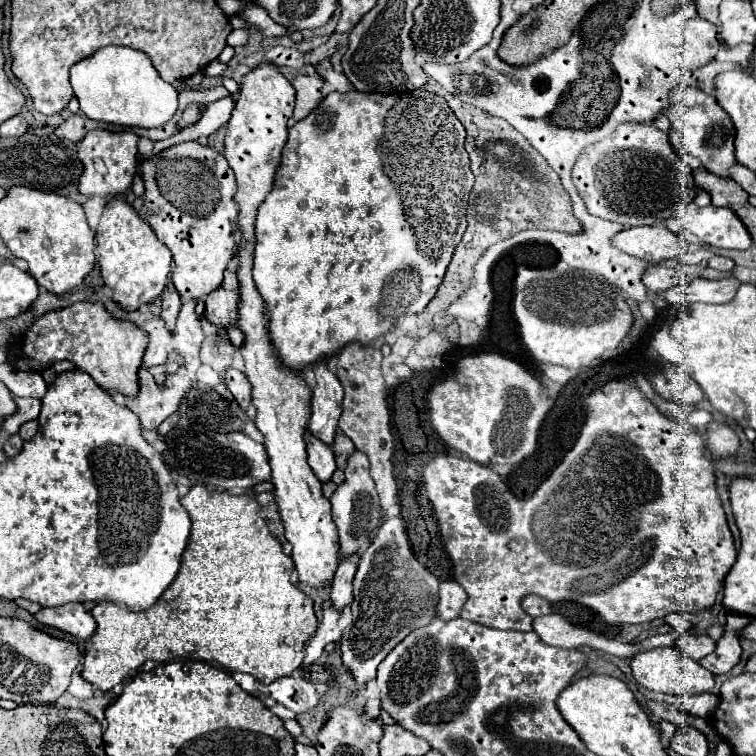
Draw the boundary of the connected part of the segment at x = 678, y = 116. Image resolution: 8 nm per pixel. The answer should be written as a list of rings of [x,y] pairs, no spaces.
[[[677,86],[671,92],[671,106],[665,110],[673,130],[679,134],[679,142],[683,144],[685,152],[697,156],[701,164],[719,176],[729,176],[729,166],[735,160],[735,128],[729,120],[729,114],[719,106],[719,102],[693,86]]]

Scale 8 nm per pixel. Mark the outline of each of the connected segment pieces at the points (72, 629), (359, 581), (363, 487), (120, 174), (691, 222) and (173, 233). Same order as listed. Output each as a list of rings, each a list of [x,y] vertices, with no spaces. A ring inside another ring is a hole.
[[[65,604],[61,608],[41,608],[35,614],[35,618],[41,624],[55,626],[63,632],[69,632],[71,636],[75,636],[79,640],[85,640],[85,642],[97,630],[97,624],[93,620],[93,616],[85,610],[83,604]]]
[[[401,516],[387,518],[373,544],[363,552],[353,580],[353,622],[343,630],[341,654],[359,684],[375,678],[379,662],[413,630],[435,618],[439,580],[417,562],[411,552],[407,528]]]
[[[355,450],[353,456],[347,460],[345,468],[345,482],[337,486],[335,494],[331,496],[331,506],[333,506],[333,522],[339,528],[339,558],[361,552],[367,548],[367,538],[369,534],[381,524],[381,512],[379,512],[379,498],[375,492],[375,482],[369,476],[369,458]]]
[[[91,130],[79,142],[79,158],[85,166],[85,172],[79,178],[79,192],[87,196],[107,196],[107,194],[123,194],[137,172],[137,140],[139,136],[133,132],[111,132],[111,130]]]
[[[709,204],[693,214],[683,214],[681,222],[705,244],[737,250],[745,250],[751,246],[749,230],[745,228],[745,224],[741,224],[739,216],[731,208],[717,208]]]
[[[183,142],[157,156],[147,156],[141,166],[141,176],[145,182],[145,206],[147,206],[145,218],[155,230],[157,238],[173,254],[175,266],[171,272],[171,280],[175,284],[175,290],[183,300],[203,300],[209,292],[221,286],[223,274],[229,268],[231,258],[235,256],[235,236],[233,236],[237,230],[235,228],[237,204],[233,204],[235,176],[223,154],[199,142]]]

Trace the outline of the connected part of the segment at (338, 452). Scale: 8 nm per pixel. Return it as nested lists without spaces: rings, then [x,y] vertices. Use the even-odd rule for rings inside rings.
[[[335,436],[333,454],[335,454],[335,460],[337,460],[337,468],[341,468],[341,470],[345,468],[345,460],[353,450],[355,450],[355,446],[347,436]]]

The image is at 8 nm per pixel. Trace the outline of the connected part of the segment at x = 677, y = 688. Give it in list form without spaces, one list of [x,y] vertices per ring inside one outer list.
[[[653,648],[649,652],[641,652],[635,658],[631,658],[631,668],[635,680],[645,686],[647,690],[671,694],[671,696],[697,696],[711,692],[715,686],[715,676],[705,670],[699,662],[691,660],[689,656],[681,656],[677,648]]]

